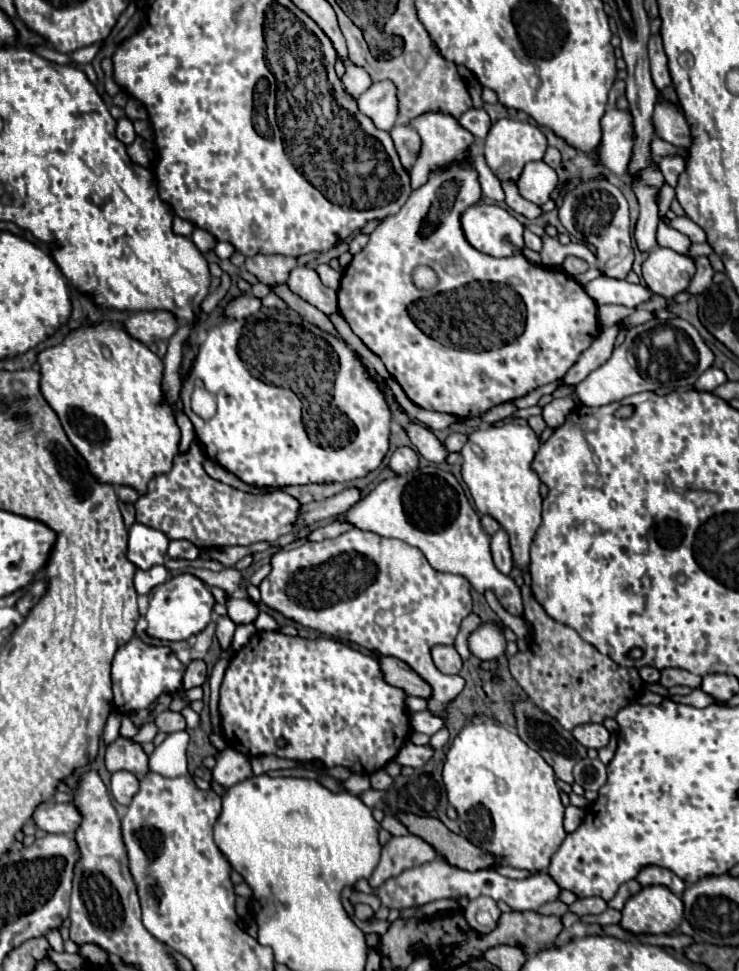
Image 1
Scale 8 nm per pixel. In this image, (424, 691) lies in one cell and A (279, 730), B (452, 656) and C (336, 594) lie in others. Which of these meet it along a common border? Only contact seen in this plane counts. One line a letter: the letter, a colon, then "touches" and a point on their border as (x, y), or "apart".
A: touches (387, 681)
B: apart
C: touches (413, 671)

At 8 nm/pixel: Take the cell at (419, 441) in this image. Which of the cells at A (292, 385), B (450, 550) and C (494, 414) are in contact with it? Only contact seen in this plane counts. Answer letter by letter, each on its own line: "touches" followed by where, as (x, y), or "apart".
A: touches (388, 406)
B: touches (438, 464)
C: apart

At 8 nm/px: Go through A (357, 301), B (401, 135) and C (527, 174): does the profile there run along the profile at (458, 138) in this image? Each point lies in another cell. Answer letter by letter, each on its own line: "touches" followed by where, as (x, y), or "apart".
A: touches (442, 167)
B: touches (420, 142)
C: apart

